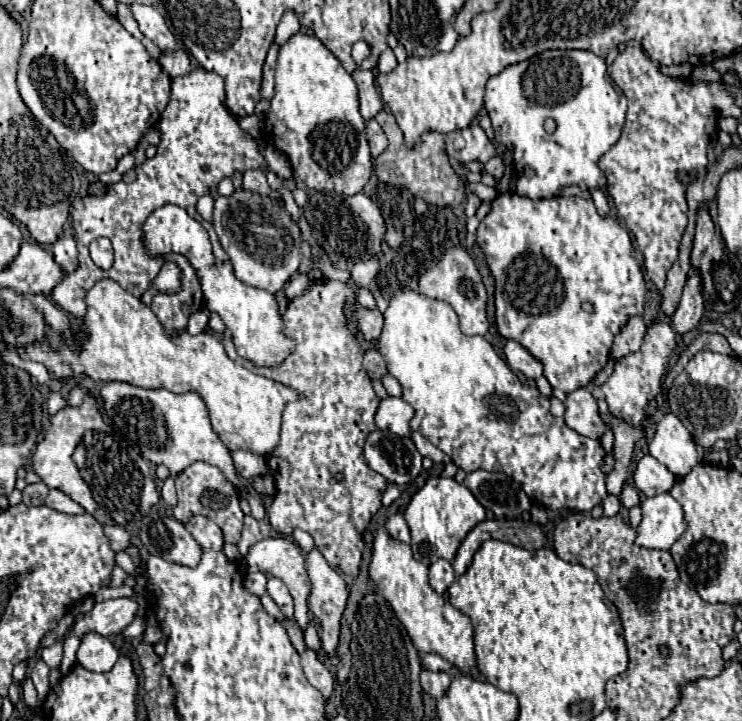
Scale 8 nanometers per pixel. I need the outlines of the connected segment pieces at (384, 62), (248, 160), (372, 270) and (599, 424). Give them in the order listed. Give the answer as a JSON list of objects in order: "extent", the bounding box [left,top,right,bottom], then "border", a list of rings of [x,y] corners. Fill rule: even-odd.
[{"extent":[377,48,397,72],"border":[[[391,48],[383,50],[381,56],[379,56],[379,66],[377,66],[379,72],[391,72],[395,66],[397,66],[397,58],[395,58],[393,50]]]},{"extent":[53,68,265,336],"border":[[[195,68],[189,76],[179,76],[179,78],[171,78],[171,98],[165,106],[165,110],[161,112],[161,122],[159,122],[159,128],[161,128],[161,142],[157,146],[157,154],[153,158],[149,158],[145,164],[137,166],[137,180],[131,182],[131,184],[123,184],[123,182],[115,182],[113,186],[109,186],[107,194],[103,196],[85,196],[85,198],[75,198],[72,202],[71,221],[73,228],[75,228],[75,240],[77,240],[77,248],[79,252],[79,268],[71,274],[71,276],[65,276],[53,290],[53,302],[73,314],[77,320],[83,320],[85,312],[87,312],[87,306],[85,306],[85,294],[87,290],[93,288],[93,284],[101,278],[111,278],[115,282],[119,282],[127,292],[131,292],[133,296],[141,296],[155,280],[155,276],[159,274],[161,266],[168,260],[175,261],[178,266],[181,266],[183,270],[183,288],[181,292],[177,294],[157,294],[153,298],[153,304],[151,304],[151,310],[155,312],[155,316],[159,316],[159,322],[163,324],[165,332],[169,336],[177,336],[179,332],[183,332],[187,328],[187,322],[189,322],[189,316],[193,312],[199,312],[203,310],[203,292],[201,292],[201,286],[199,286],[199,276],[195,272],[193,266],[189,266],[189,260],[181,254],[165,254],[161,256],[149,256],[147,250],[143,248],[143,224],[145,220],[149,218],[149,214],[165,204],[177,204],[181,208],[187,210],[187,214],[195,220],[199,220],[199,224],[207,230],[209,234],[209,240],[211,240],[211,246],[215,246],[215,260],[217,264],[223,264],[227,260],[225,256],[225,250],[221,248],[219,240],[217,240],[217,234],[213,232],[213,226],[209,222],[205,222],[197,210],[195,210],[195,204],[197,204],[197,198],[203,196],[203,194],[209,194],[211,188],[215,188],[225,176],[233,176],[233,172],[245,172],[247,168],[263,168],[265,170],[265,160],[263,160],[263,154],[259,152],[257,144],[253,142],[253,138],[243,132],[237,124],[237,118],[229,112],[229,108],[225,108],[225,90],[223,90],[223,80],[221,76],[217,76],[215,72],[207,72],[203,68]],[[93,238],[109,238],[111,244],[113,244],[113,250],[115,250],[115,262],[109,270],[101,270],[99,266],[93,264],[91,256],[89,256],[89,244]]]},{"extent":[351,258,379,288],"border":[[[373,258],[367,262],[357,262],[351,270],[351,276],[359,288],[365,288],[377,276],[377,272],[379,272],[379,262]]]},{"extent":[565,388,607,438],"border":[[[581,388],[577,392],[571,392],[565,400],[565,406],[565,424],[575,432],[587,438],[601,438],[607,432],[607,426],[597,410],[597,400],[589,390]]]}]

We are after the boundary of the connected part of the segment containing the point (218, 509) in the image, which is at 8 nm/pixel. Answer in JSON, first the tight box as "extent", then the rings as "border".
{"extent":[173,462,243,544],"border":[[[195,462],[175,476],[175,484],[177,484],[177,496],[179,496],[179,502],[173,508],[175,520],[179,520],[181,524],[187,524],[191,520],[191,514],[205,516],[221,528],[225,542],[231,542],[231,544],[239,542],[241,528],[243,528],[243,512],[239,508],[239,494],[235,492],[233,484],[223,476],[223,472],[217,466],[211,466],[207,462]]]}

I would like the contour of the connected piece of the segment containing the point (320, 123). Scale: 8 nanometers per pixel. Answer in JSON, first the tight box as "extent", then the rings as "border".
{"extent":[265,32,373,196],"border":[[[297,32],[281,46],[275,66],[275,96],[265,116],[265,138],[287,154],[295,178],[311,190],[333,190],[353,196],[369,182],[373,162],[365,138],[365,120],[359,114],[357,84],[317,36]]]}

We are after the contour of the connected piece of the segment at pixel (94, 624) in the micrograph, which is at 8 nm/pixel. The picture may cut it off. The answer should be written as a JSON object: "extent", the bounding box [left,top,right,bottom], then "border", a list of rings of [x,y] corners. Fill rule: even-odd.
{"extent":[61,598,139,674],"border":[[[115,598],[99,602],[93,606],[93,610],[79,616],[69,636],[63,640],[65,654],[61,660],[61,674],[67,674],[75,666],[75,652],[85,632],[97,632],[101,636],[119,634],[125,626],[129,626],[137,618],[137,614],[139,604],[133,598]]]}

